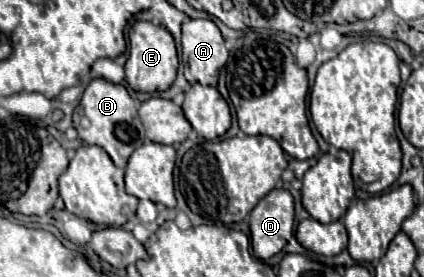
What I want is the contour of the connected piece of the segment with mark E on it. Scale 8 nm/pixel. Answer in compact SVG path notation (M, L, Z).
M138 20L132 24L128 32L128 42L130 42L130 54L124 68L130 88L136 92L150 92L150 94L168 90L170 84L176 80L176 70L178 70L178 56L172 34L164 26Z

